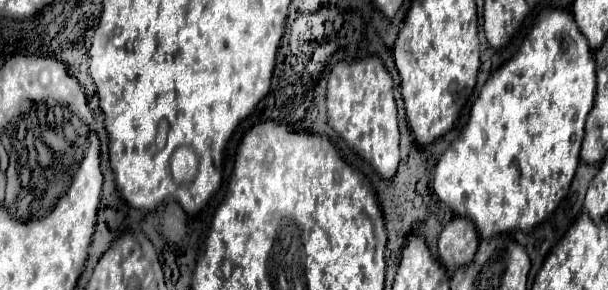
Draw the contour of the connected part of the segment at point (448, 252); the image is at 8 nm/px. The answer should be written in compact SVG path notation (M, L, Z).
M454 217L440 233L438 255L448 271L456 271L458 267L470 263L478 249L478 231L474 231L474 223L470 219Z

